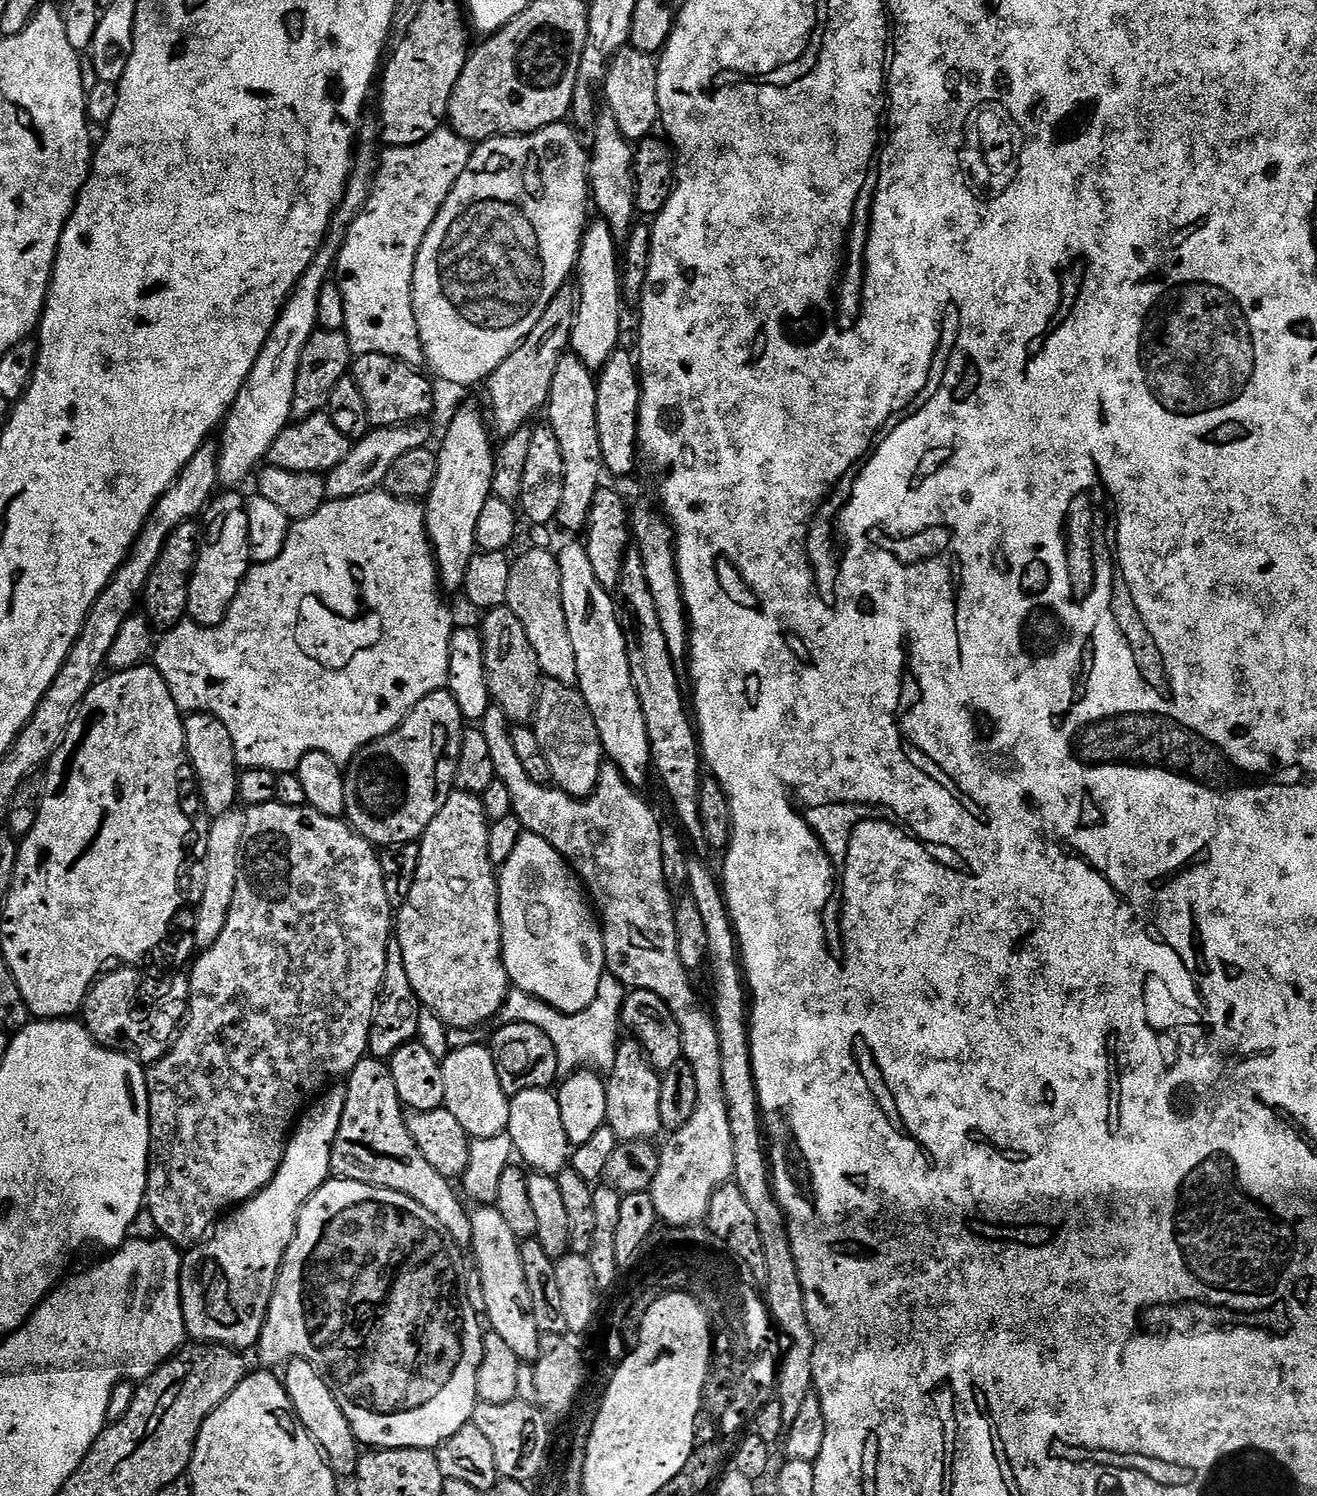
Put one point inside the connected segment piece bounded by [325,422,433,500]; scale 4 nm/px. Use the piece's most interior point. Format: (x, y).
(363, 470)

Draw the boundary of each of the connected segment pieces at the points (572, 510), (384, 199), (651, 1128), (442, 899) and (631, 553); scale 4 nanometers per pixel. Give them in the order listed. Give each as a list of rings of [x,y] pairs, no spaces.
[[[565,354],[558,362],[558,370],[554,370],[554,382],[550,382],[550,398],[546,405],[546,422],[554,430],[558,438],[558,446],[562,446],[564,459],[564,489],[562,490],[562,506],[558,506],[555,518],[568,532],[585,531],[590,506],[594,502],[594,494],[602,486],[600,475],[605,475],[602,446],[598,438],[596,393],[597,377],[593,369],[581,362],[574,354]]]
[[[441,126],[438,130],[434,130],[434,134],[430,134],[430,138],[422,138],[422,142],[418,142],[414,146],[398,146],[397,148],[388,146],[379,153],[378,163],[374,169],[372,177],[372,189],[366,198],[366,202],[362,206],[362,210],[357,214],[354,222],[344,233],[344,245],[340,247],[340,252],[336,256],[334,265],[335,275],[340,275],[340,296],[344,299],[344,325],[343,331],[348,337],[350,346],[352,347],[353,357],[365,356],[373,352],[374,354],[386,354],[392,356],[396,360],[401,360],[413,366],[420,366],[425,363],[424,347],[420,341],[418,334],[418,322],[414,318],[414,306],[412,305],[412,279],[414,278],[414,266],[418,258],[418,250],[422,246],[422,242],[426,238],[426,234],[430,230],[430,226],[434,222],[434,218],[440,213],[440,207],[446,202],[446,198],[450,194],[450,190],[454,190],[454,186],[458,182],[458,178],[462,174],[462,170],[466,170],[466,166],[472,157],[473,145],[466,138],[462,138],[450,126]]]
[[[626,1038],[616,1048],[615,1068],[606,1078],[607,1127],[614,1130],[617,1141],[652,1140],[663,1131],[659,1099],[661,1075],[649,1063],[639,1041]]]
[[[453,790],[446,798],[442,810],[430,822],[430,826],[420,837],[420,865],[418,874],[414,878],[414,886],[410,889],[410,898],[395,913],[394,936],[402,946],[402,955],[406,957],[406,974],[410,974],[410,986],[414,986],[414,994],[418,994],[421,1005],[436,1012],[438,1018],[443,1020],[448,1028],[474,1028],[479,1029],[480,1024],[487,1020],[495,1021],[500,1014],[500,1008],[510,991],[510,981],[506,974],[506,966],[502,958],[502,930],[500,929],[500,885],[498,872],[490,860],[490,819],[484,812],[484,804],[479,795],[470,792]]]
[[[635,546],[629,547],[624,556],[623,572],[616,589],[616,601],[627,642],[627,656],[630,662],[631,680],[634,682],[639,705],[646,721],[647,740],[651,746],[652,768],[662,778],[662,784],[680,820],[687,839],[700,845],[705,843],[703,824],[700,820],[700,785],[698,776],[699,737],[691,718],[688,704],[680,690],[678,666],[673,662],[662,624],[658,619],[654,598],[646,581],[642,556]]]

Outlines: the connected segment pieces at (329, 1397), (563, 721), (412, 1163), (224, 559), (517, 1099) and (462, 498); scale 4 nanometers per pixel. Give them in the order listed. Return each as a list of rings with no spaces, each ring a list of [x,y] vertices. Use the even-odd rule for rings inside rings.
[[[293,1358],[287,1361],[284,1370],[285,1372],[282,1372],[284,1388],[288,1392],[292,1409],[296,1411],[296,1417],[300,1419],[300,1425],[310,1433],[320,1451],[324,1453],[336,1477],[355,1477],[362,1448],[356,1439],[356,1431],[350,1426],[346,1414],[342,1414],[337,1393],[330,1390],[326,1377],[310,1362]]]
[[[545,679],[536,703],[534,727],[538,746],[542,746],[546,762],[550,762],[551,783],[570,798],[591,796],[598,786],[598,778],[605,766],[606,757],[598,726],[594,722],[594,714],[590,714],[590,706],[586,706],[579,687]]]
[[[380,1058],[360,1060],[346,1077],[346,1106],[342,1110],[338,1138],[332,1147],[332,1176],[406,1194],[443,1220],[445,1228],[467,1229],[469,1213],[460,1209],[448,1185],[451,1184],[449,1177],[438,1174],[438,1170],[426,1162],[422,1150],[418,1150],[404,1121],[405,1115],[391,1067]]]
[[[236,490],[221,491],[202,513],[204,541],[194,559],[186,613],[187,619],[202,628],[213,628],[223,622],[252,564],[248,505],[245,497],[238,493]]]
[[[547,1088],[522,1090],[509,1102],[509,1124],[507,1131],[513,1139],[515,1155],[524,1159],[533,1173],[541,1172],[547,1176],[555,1176],[569,1167],[574,1145],[566,1136],[562,1126],[562,1113],[559,1109],[559,1098],[555,1091]]]
[[[468,404],[453,414],[448,424],[448,433],[436,452],[438,474],[423,505],[428,540],[432,544],[432,554],[436,557],[436,567],[440,569],[443,591],[448,594],[459,593],[464,587],[466,570],[470,570],[472,557],[478,551],[478,518],[482,518],[482,510],[492,497],[496,452],[494,444],[492,448],[493,433],[489,421],[485,413],[481,412],[474,405]]]

